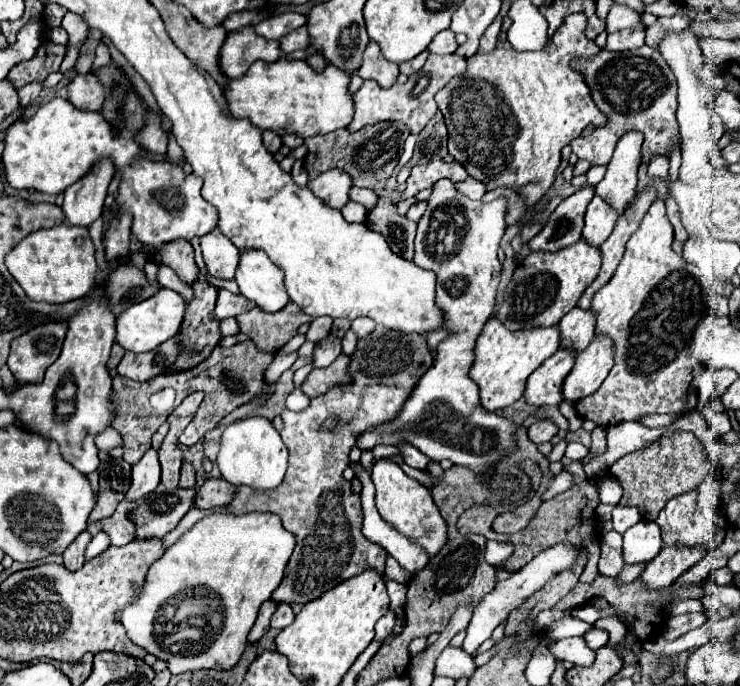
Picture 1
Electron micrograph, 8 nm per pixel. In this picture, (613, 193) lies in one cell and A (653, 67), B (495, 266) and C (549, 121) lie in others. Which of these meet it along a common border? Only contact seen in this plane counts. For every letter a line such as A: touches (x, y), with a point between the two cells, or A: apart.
A: touches (621, 137)
B: apart
C: apart

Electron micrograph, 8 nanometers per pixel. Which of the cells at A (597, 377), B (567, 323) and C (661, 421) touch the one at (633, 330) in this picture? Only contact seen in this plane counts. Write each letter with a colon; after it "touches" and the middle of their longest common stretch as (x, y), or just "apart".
A: touches (608, 372)
B: touches (594, 320)
C: touches (659, 413)

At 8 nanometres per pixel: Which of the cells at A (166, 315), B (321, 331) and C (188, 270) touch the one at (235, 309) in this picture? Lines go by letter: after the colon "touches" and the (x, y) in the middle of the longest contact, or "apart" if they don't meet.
A: apart
B: apart
C: apart

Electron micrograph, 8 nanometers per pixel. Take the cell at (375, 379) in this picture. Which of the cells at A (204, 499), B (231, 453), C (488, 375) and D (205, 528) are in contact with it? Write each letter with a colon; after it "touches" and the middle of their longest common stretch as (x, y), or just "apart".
A: touches (231, 496)
B: touches (282, 478)
C: apart
D: touches (284, 529)

